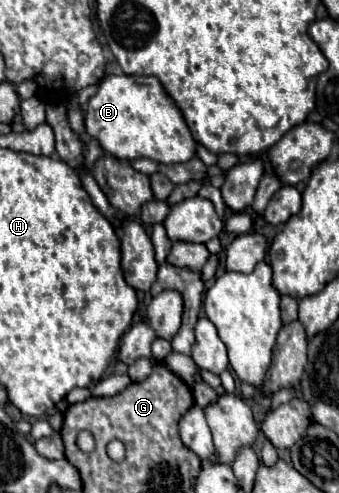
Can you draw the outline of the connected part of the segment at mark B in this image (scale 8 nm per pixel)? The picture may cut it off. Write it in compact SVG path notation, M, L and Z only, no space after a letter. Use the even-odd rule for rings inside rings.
M108 75L100 81L98 93L88 101L86 133L94 137L102 149L118 159L136 161L152 159L162 165L186 163L196 155L196 141L176 107L174 99L164 91L156 77L140 75Z

